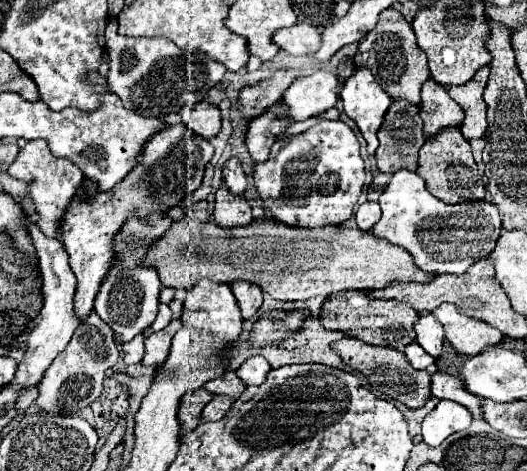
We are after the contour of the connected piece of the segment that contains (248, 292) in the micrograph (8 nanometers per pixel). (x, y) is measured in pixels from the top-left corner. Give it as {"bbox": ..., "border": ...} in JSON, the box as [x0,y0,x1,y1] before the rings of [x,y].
{"bbox":[230,281,262,319],"border":[[[234,281],[234,283],[230,283],[230,287],[232,287],[232,293],[242,311],[242,317],[250,319],[262,305],[262,289],[258,289],[254,283],[246,283],[246,281]]]}

